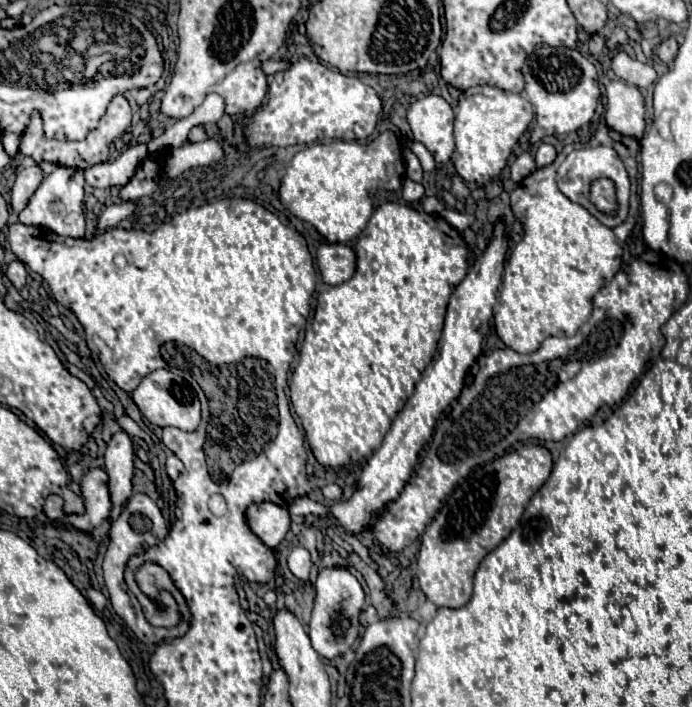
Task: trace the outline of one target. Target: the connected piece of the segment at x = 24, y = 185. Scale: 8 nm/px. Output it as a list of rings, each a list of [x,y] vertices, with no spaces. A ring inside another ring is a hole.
[[[38,166],[22,168],[22,170],[16,174],[16,182],[14,182],[12,192],[10,192],[10,196],[12,196],[10,208],[12,208],[16,214],[20,214],[20,212],[26,208],[30,196],[36,192],[36,188],[40,186],[40,182],[42,182],[42,170],[40,170]]]

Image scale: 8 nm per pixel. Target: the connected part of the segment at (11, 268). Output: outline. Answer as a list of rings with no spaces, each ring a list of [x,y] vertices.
[[[12,260],[8,264],[8,268],[6,268],[6,274],[8,274],[8,278],[12,280],[12,284],[16,288],[22,288],[26,284],[26,276],[28,274],[26,274],[26,266],[20,260]]]

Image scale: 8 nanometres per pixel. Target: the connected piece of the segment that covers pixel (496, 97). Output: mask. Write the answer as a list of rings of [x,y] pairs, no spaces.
[[[474,86],[460,94],[458,112],[454,119],[455,154],[452,158],[456,172],[466,182],[486,184],[496,178],[506,166],[512,148],[526,132],[534,118],[534,106],[520,94],[492,86]]]

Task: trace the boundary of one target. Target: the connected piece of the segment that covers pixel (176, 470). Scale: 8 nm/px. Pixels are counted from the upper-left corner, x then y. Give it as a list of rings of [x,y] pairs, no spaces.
[[[168,454],[168,460],[166,460],[166,470],[168,470],[168,476],[172,478],[172,480],[176,480],[178,478],[178,474],[182,472],[182,468],[184,468],[184,464],[180,462],[180,458],[176,456],[176,454]]]

